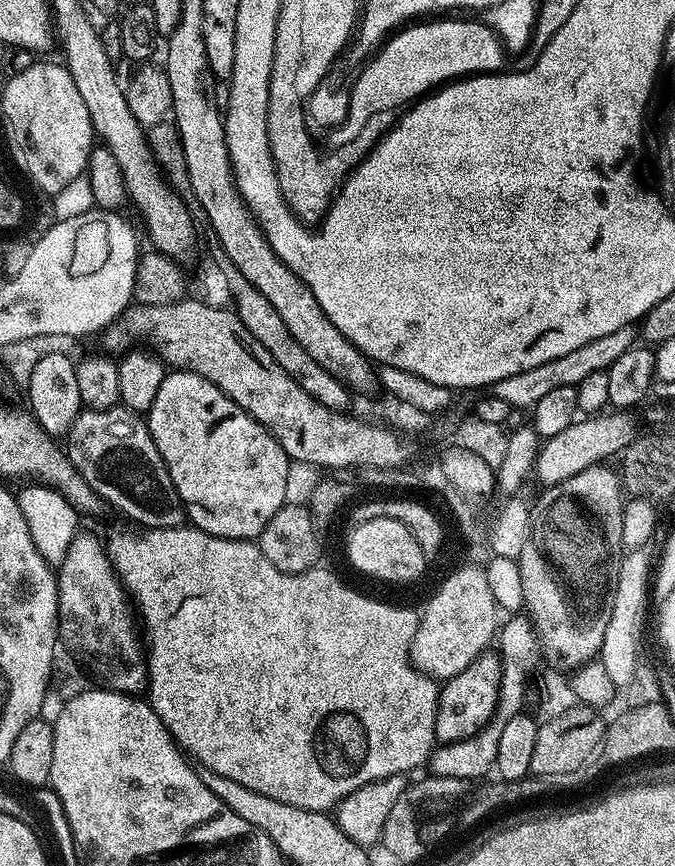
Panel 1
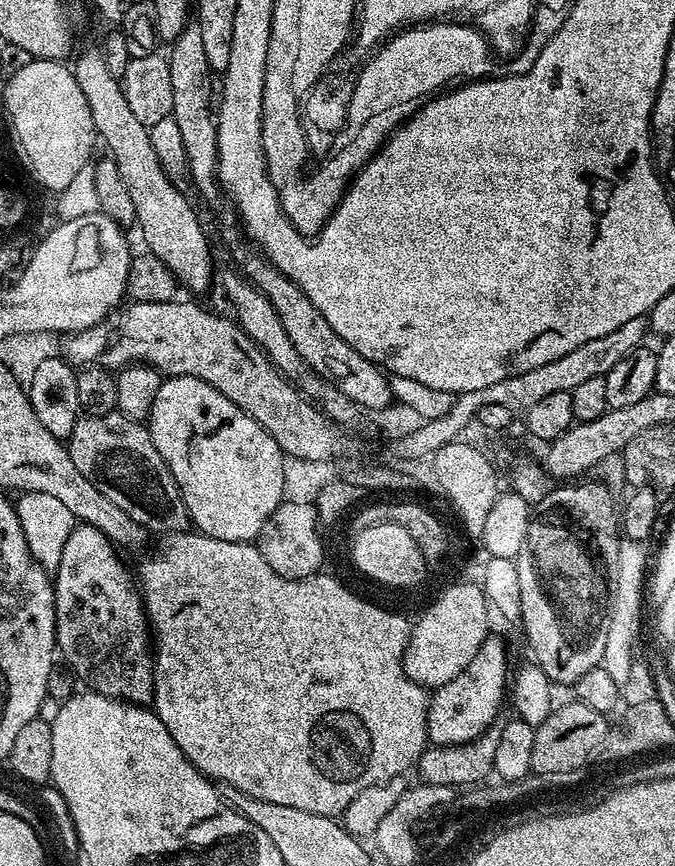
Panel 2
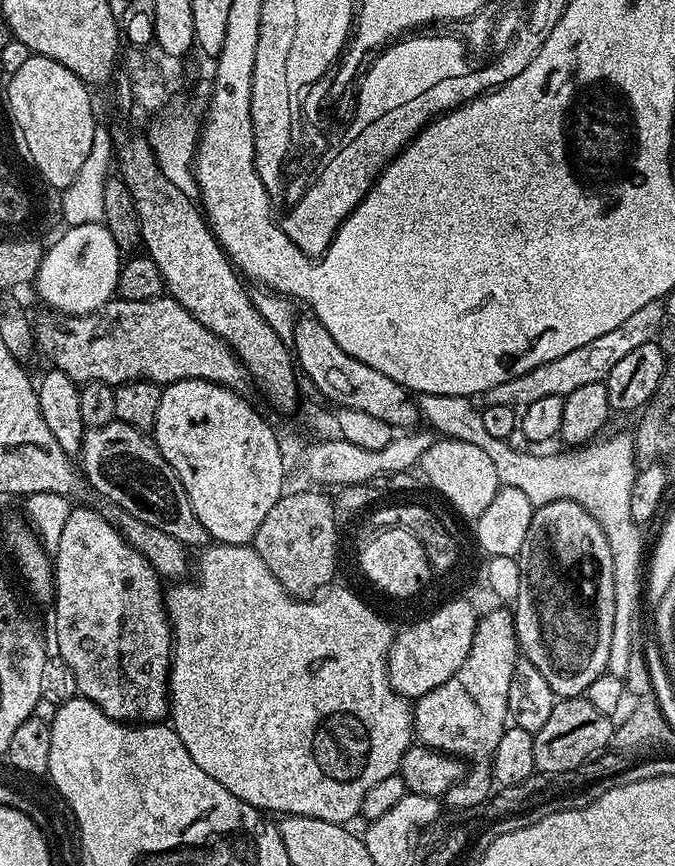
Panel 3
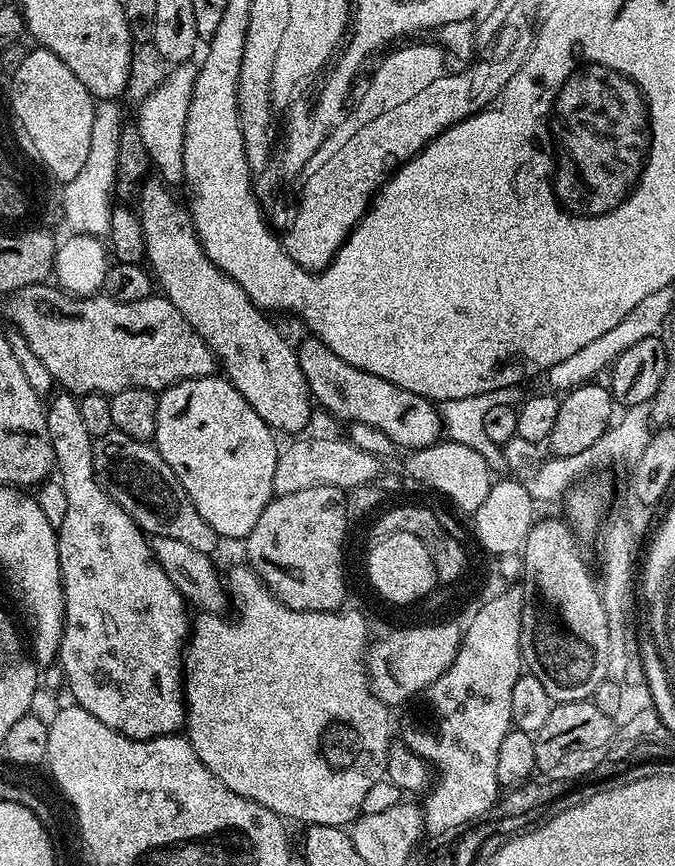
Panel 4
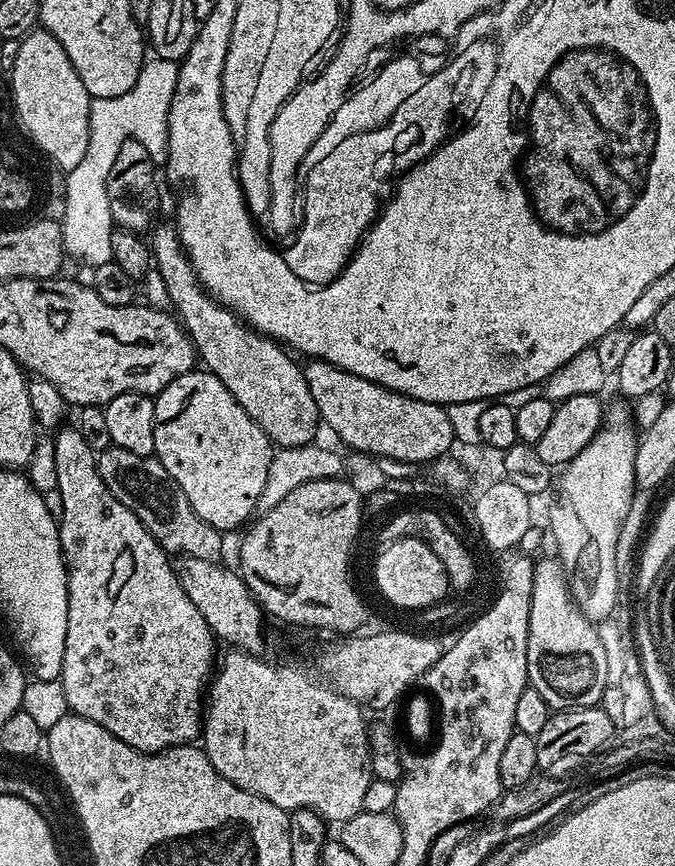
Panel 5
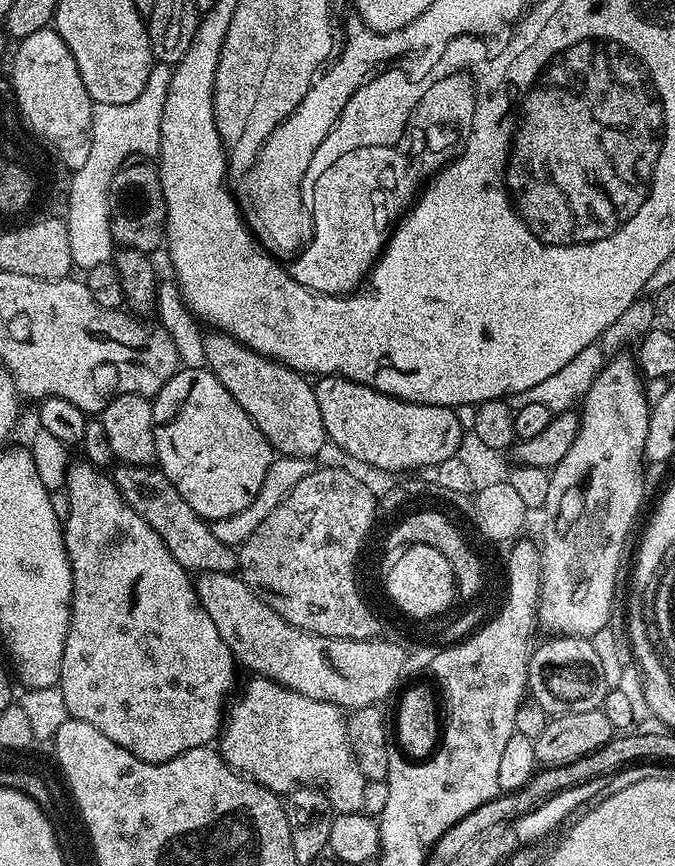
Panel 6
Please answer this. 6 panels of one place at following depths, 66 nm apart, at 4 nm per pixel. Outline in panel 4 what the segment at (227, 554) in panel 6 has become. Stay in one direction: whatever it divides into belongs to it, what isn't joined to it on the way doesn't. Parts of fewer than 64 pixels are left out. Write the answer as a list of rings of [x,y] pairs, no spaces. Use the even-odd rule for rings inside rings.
[[[115,430],[97,436],[92,441],[92,469],[106,494],[130,514],[141,532],[149,537],[175,538],[177,542],[186,542],[186,546],[194,546],[194,550],[215,553],[215,530],[198,514],[174,470],[166,466],[162,454],[149,441],[132,440]]]

